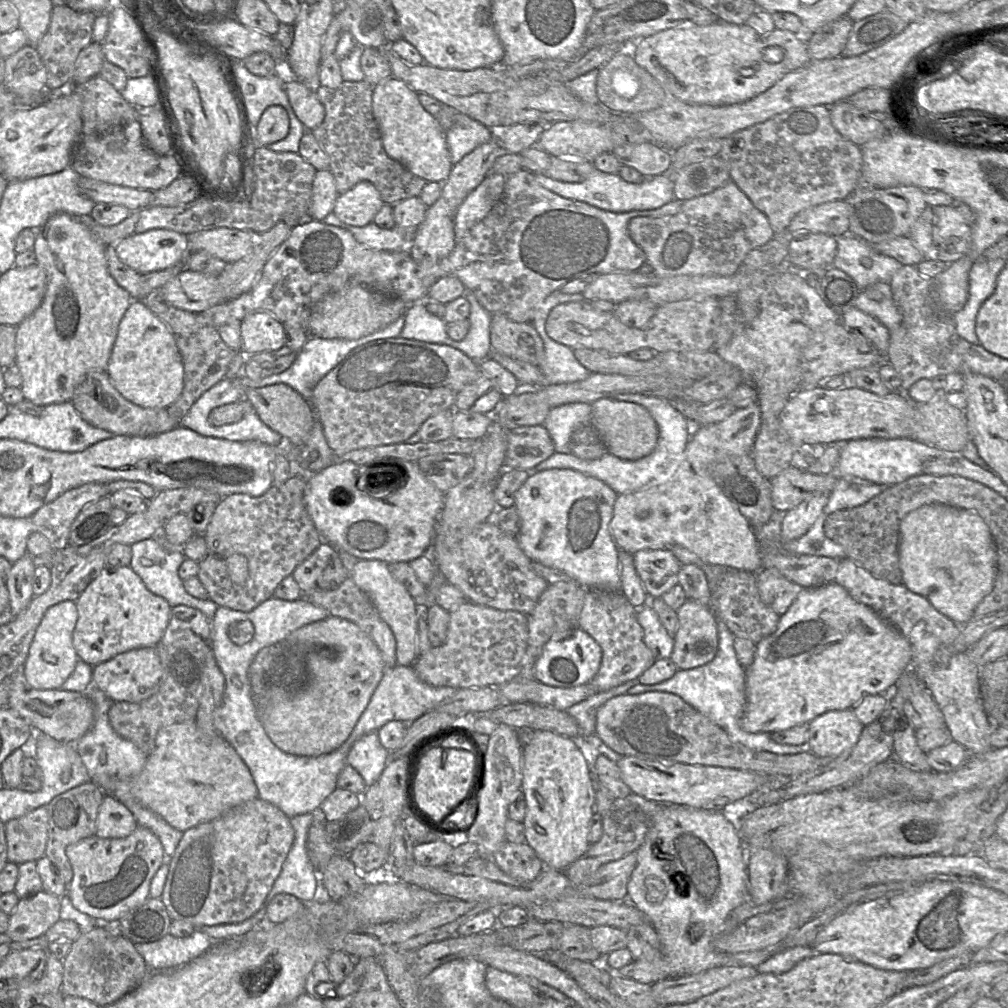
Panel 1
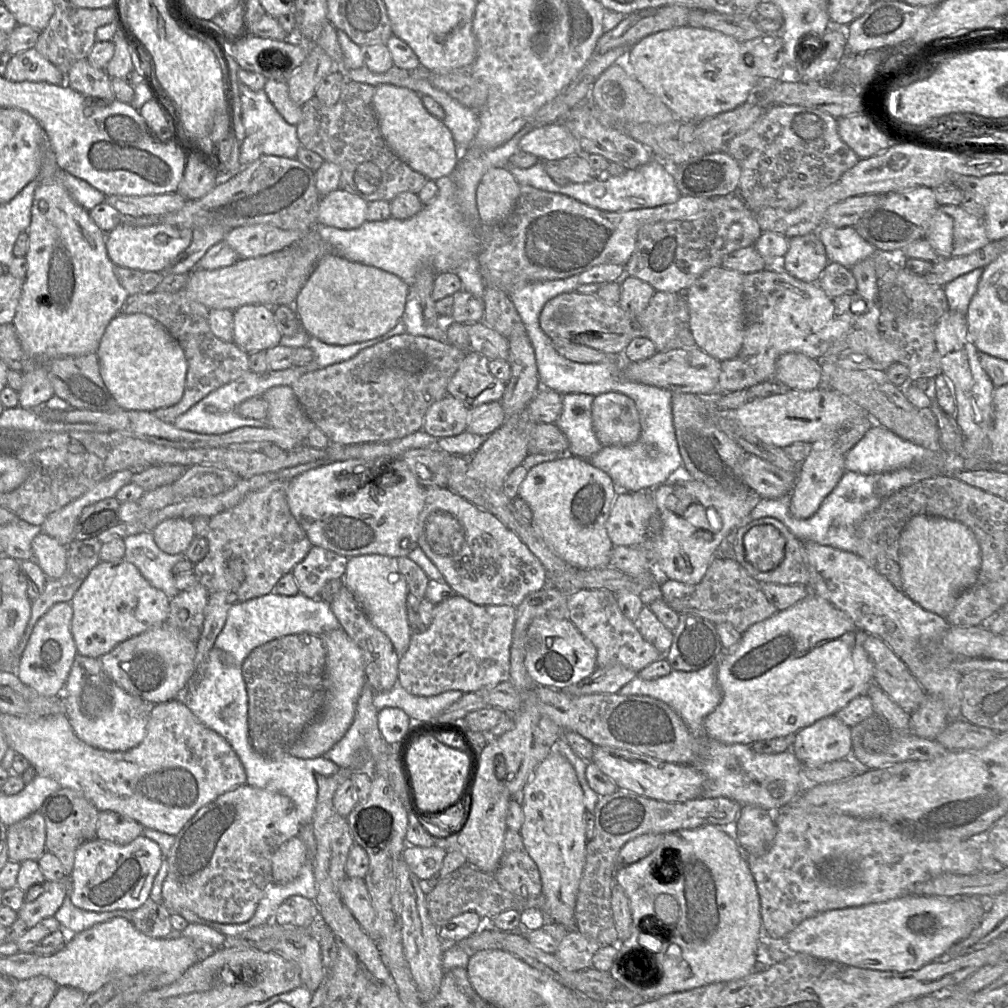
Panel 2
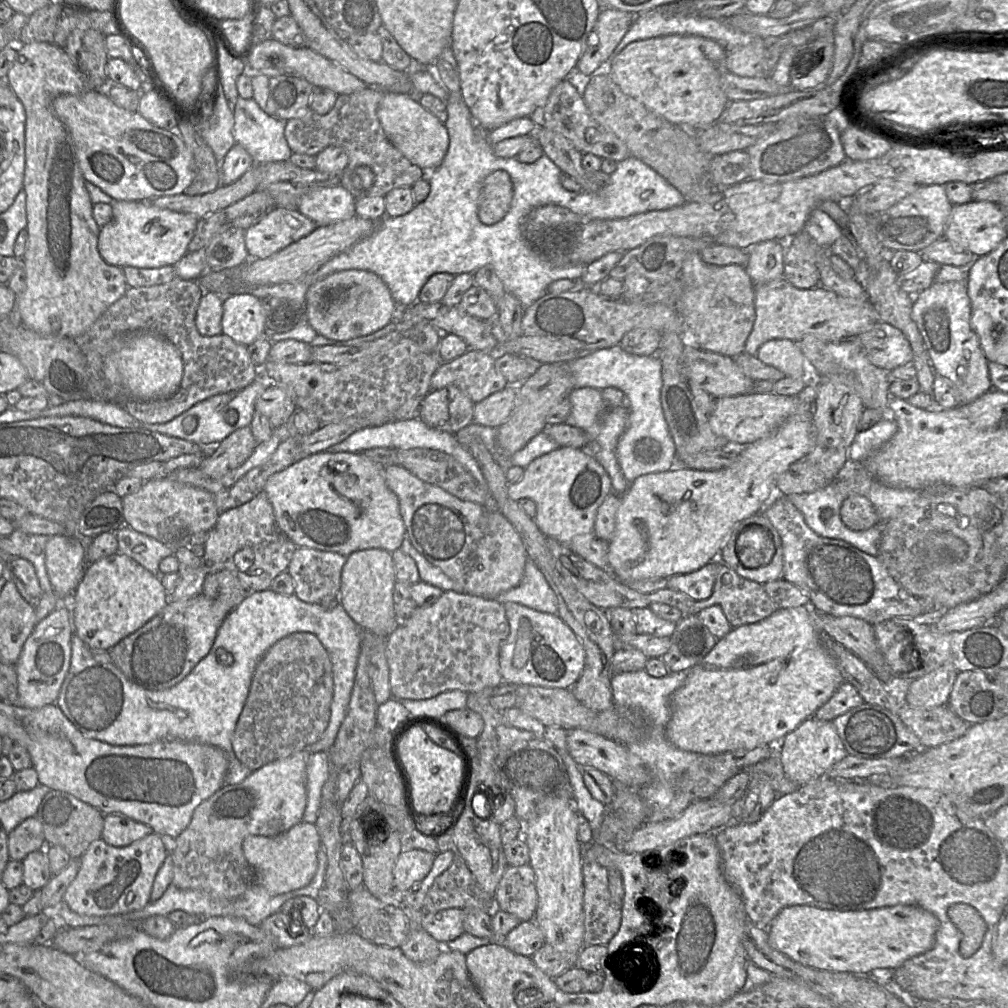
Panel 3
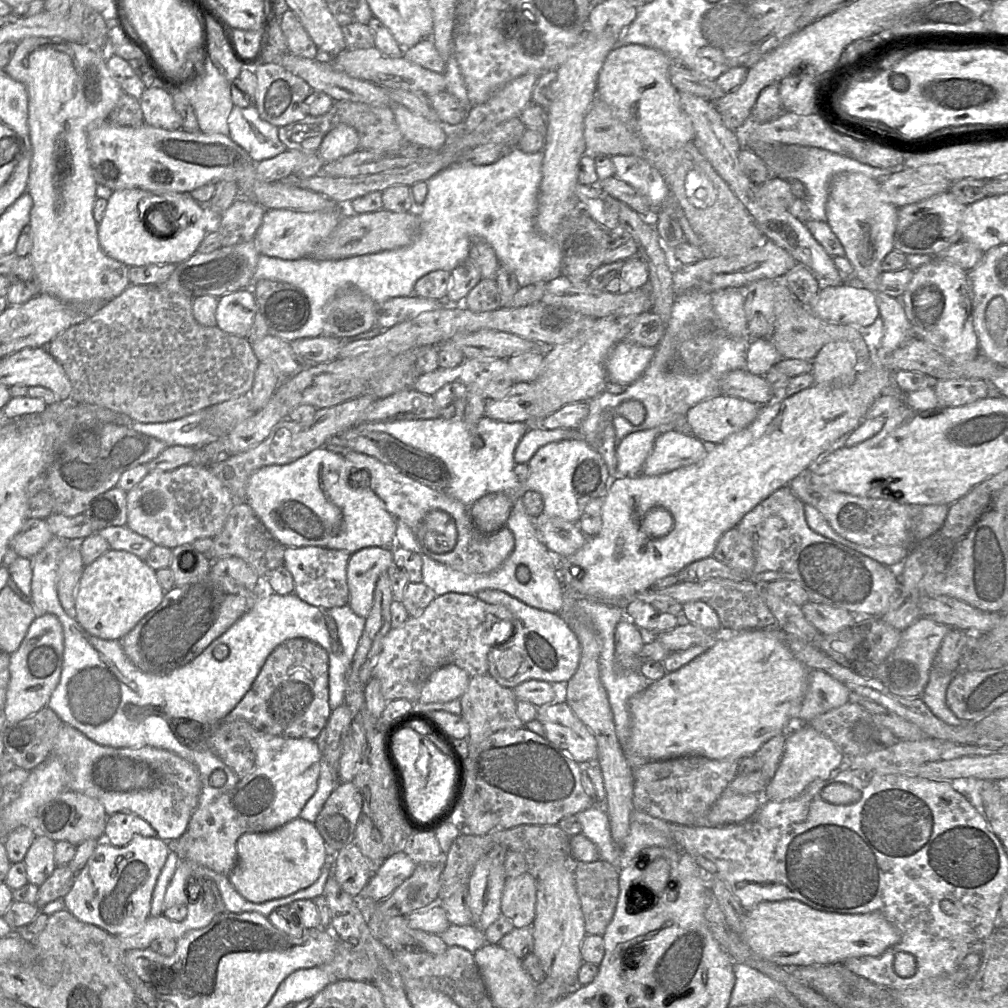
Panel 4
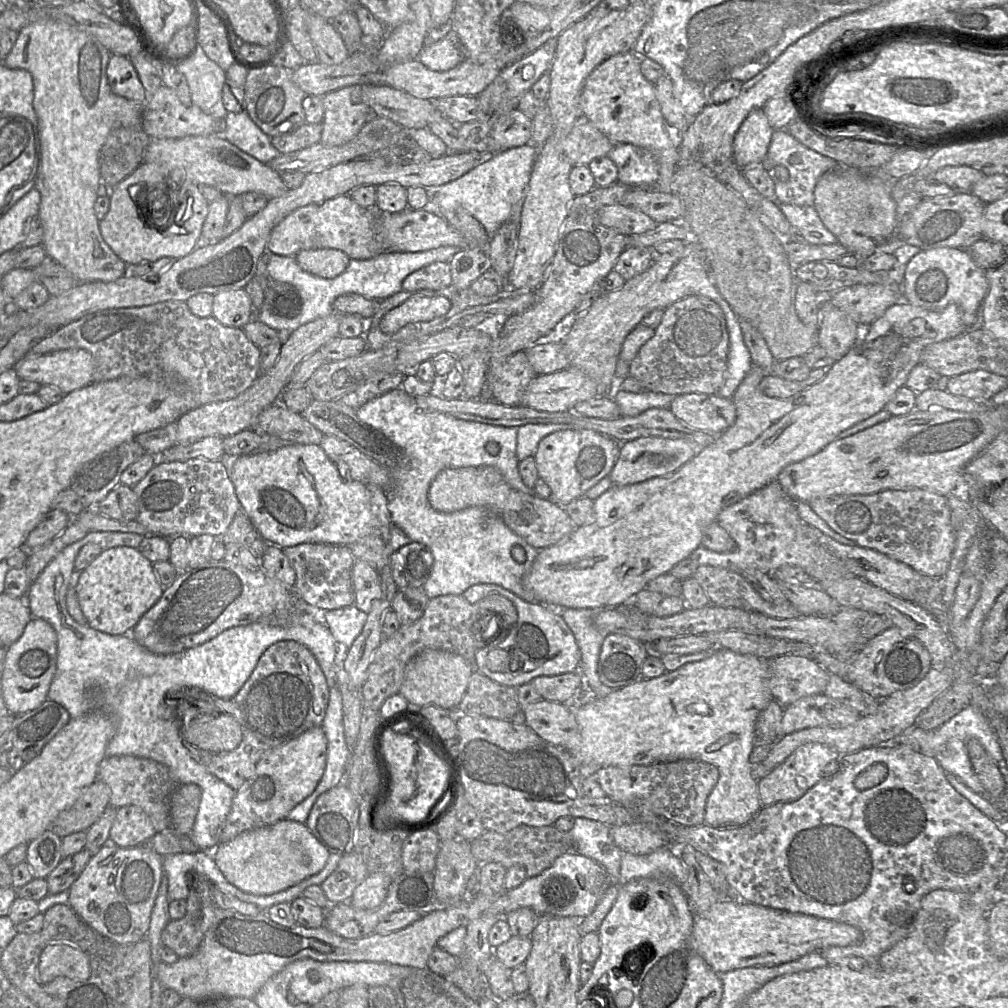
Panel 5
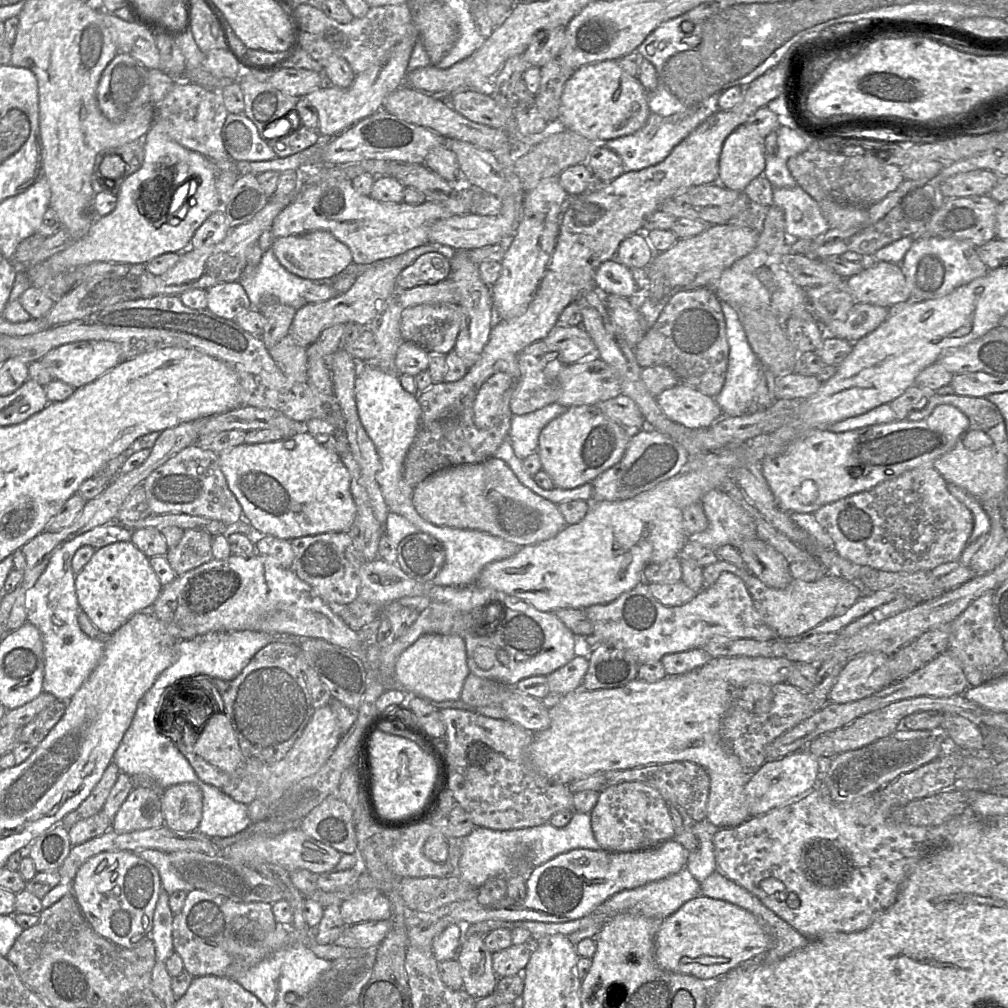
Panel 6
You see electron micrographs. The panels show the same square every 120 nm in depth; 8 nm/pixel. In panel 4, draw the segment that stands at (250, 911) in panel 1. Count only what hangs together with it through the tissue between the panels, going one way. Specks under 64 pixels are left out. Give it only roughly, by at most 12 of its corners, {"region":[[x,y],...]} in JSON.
{"region":[[236,728],[255,766],[197,807],[185,859],[225,876],[242,834],[299,817],[316,792],[316,740]]}

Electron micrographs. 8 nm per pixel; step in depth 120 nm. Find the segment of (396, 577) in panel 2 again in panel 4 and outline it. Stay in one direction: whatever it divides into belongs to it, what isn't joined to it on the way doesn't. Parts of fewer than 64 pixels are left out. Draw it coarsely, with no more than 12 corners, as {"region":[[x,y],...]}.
{"region":[[366,547],[347,566],[348,605],[367,618],[392,548]]}

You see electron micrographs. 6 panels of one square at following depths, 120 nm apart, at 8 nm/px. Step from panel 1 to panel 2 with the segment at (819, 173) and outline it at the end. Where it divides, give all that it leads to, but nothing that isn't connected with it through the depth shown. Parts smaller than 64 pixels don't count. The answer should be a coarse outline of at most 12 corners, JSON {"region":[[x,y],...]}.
{"region":[[770,106],[725,151],[753,211],[793,210],[860,160],[838,120]]}

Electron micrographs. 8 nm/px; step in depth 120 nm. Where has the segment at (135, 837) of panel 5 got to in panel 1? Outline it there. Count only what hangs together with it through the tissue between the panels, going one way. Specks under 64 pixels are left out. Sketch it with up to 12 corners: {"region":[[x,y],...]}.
{"region":[[112,795],[98,808],[95,835],[125,838],[138,824]]}

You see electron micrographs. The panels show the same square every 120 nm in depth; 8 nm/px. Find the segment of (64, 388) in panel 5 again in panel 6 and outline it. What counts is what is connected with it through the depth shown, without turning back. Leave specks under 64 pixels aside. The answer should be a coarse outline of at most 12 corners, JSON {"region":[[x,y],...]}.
{"region":[[78,341],[40,361],[78,389],[122,361],[118,343]]}

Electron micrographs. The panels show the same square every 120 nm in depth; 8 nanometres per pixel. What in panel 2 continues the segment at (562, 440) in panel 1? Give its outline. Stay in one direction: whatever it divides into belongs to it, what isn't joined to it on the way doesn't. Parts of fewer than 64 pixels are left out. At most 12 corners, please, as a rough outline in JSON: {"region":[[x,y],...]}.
{"region":[[563,395],[555,422],[568,454],[590,459],[603,448],[592,423],[594,398]]}

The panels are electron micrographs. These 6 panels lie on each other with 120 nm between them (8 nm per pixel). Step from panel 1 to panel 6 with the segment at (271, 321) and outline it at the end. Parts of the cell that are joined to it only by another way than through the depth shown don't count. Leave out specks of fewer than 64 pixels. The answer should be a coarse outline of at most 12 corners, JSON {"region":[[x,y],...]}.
{"region":[[237,281],[207,289],[212,313],[235,320],[252,308]]}

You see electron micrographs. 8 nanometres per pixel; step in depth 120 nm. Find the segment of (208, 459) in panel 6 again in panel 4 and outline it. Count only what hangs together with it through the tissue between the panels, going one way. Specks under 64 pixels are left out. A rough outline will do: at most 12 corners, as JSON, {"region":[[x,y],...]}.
{"region":[[208,466],[149,472],[127,526],[173,549],[221,532],[235,505]]}

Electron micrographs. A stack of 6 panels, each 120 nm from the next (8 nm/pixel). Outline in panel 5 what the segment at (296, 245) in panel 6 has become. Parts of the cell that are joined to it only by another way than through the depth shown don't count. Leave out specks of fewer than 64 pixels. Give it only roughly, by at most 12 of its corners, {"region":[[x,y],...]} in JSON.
{"region":[[302,250],[295,259],[306,272],[334,278],[350,257],[341,250]]}

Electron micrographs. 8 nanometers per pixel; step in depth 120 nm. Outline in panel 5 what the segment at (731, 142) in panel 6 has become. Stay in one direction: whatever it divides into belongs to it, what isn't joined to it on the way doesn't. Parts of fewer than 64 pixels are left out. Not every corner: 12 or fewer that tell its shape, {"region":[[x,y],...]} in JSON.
{"region":[[762,108],[743,121],[732,160],[742,170],[766,158],[774,129]]}

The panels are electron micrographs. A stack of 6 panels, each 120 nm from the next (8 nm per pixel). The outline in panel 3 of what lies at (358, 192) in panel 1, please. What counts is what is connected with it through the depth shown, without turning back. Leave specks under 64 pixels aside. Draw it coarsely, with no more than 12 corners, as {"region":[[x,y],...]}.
{"region":[[339,183],[306,193],[297,210],[320,227],[355,216]]}

